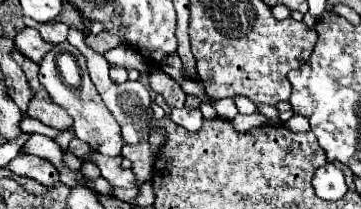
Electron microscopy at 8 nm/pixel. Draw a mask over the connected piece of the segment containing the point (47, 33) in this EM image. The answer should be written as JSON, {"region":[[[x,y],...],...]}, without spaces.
{"region":[[[24,18],[24,22],[32,28],[36,28],[40,32],[40,36],[50,44],[60,44],[60,42],[66,42],[66,38],[68,38],[68,26],[62,24],[62,22],[40,24],[40,22],[34,22],[30,18]]]}

